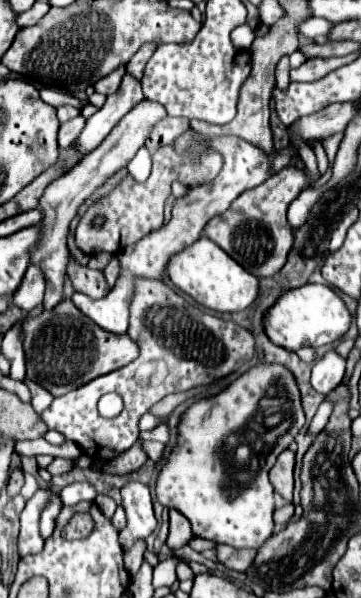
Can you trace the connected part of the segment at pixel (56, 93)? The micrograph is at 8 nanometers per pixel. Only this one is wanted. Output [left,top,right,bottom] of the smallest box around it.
[40,87,81,108]

